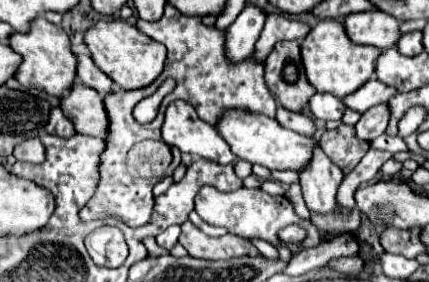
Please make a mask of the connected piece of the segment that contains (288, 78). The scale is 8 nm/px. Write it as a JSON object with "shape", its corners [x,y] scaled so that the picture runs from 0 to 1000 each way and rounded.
{"shape":[[[643,149],[639,177],[615,220],[615,284],[653,376],[676,397],[699,397],[723,333],[737,319],[713,291],[699,213],[699,149]]]}

